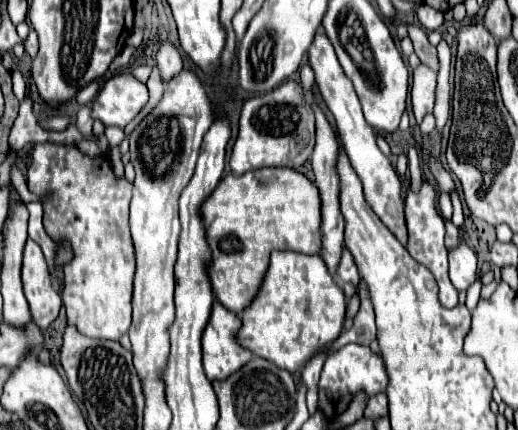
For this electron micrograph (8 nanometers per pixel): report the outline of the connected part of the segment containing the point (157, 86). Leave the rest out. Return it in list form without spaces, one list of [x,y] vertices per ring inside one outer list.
[[[153,66],[153,72],[151,72],[149,80],[147,80],[147,88],[149,88],[149,102],[147,102],[147,106],[141,110],[143,114],[149,114],[149,112],[159,104],[159,100],[161,100],[161,96],[163,96],[163,90],[165,90],[165,84],[163,84],[163,80],[161,80],[161,76],[159,76],[157,66]]]

